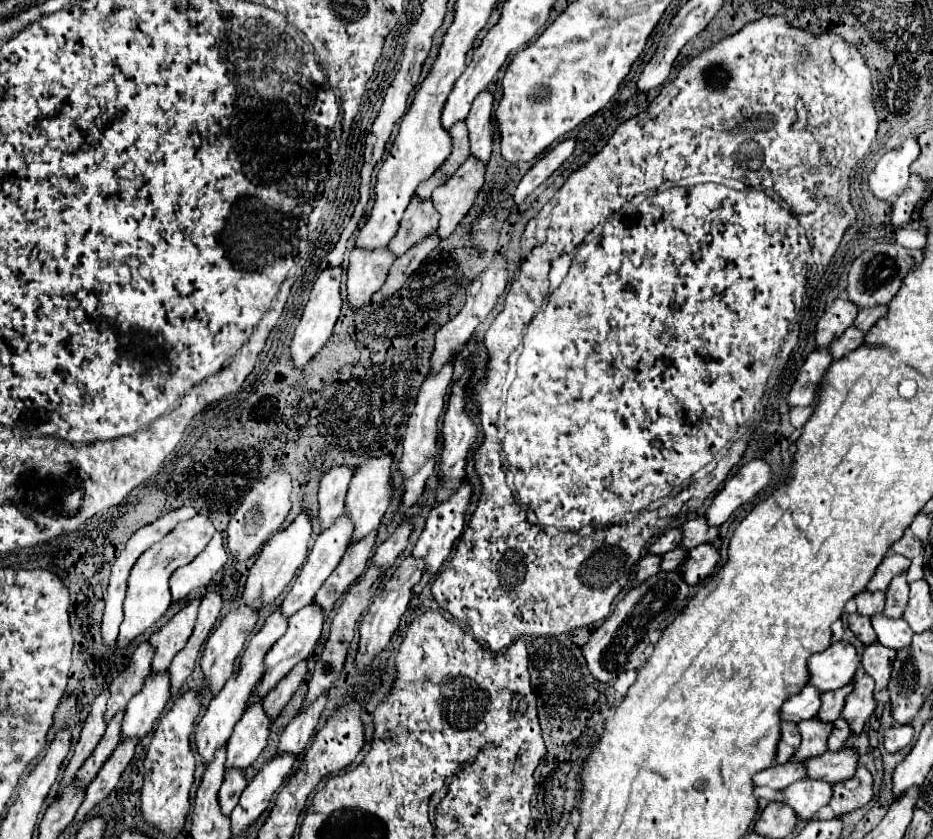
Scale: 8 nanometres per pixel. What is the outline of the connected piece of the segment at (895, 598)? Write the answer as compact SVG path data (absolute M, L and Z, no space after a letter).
M900 573L890 581L890 585L886 589L884 615L886 617L902 617L906 603L908 603L908 581L906 581L906 573Z

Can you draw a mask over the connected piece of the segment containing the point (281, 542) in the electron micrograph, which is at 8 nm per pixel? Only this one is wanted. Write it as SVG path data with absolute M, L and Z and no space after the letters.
M302 509L294 519L292 523L274 533L266 545L262 547L256 563L252 565L250 569L250 575L248 575L248 581L246 581L246 587L244 587L244 601L248 605L254 605L258 609L264 609L268 605L274 603L274 599L284 591L284 587L290 583L290 579L294 577L296 569L302 567L302 563L306 561L308 557L308 541L310 541L310 535L312 535L312 519L310 519L310 511L308 509Z

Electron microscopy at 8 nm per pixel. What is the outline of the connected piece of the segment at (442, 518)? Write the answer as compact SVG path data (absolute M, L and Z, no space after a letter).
M462 477L462 483L460 483L460 489L456 489L456 493L452 493L452 497L448 497L448 501L442 501L438 507L432 509L428 521L426 521L426 527L416 543L416 547L412 549L412 555L414 557L420 557L426 561L426 571L422 575L422 581L414 585L414 593L420 593L424 589L424 585L428 581L432 581L438 573L438 569L442 567L442 563L448 559L450 551L452 551L452 545L454 541L462 535L462 529L464 529L464 521L466 521L466 511L470 507L470 497L472 497L472 491L474 487L468 483L466 477Z

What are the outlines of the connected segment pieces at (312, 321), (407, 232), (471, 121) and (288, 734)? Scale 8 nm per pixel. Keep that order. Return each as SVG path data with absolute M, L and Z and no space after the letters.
M342 265L326 267L318 275L318 279L314 281L314 285L310 289L310 295L308 295L308 303L306 303L306 307L302 311L302 317L298 321L298 327L296 327L292 349L290 349L290 355L292 355L292 361L294 361L296 367L304 367L324 347L324 343L332 335L332 329L334 329L334 325L340 317L340 309L342 309L340 281L342 281Z
M414 195L408 209L404 211L400 229L394 235L394 239L388 243L388 247L392 249L392 253L396 257L404 255L410 247L420 243L428 233L432 233L436 229L438 221L440 221L440 215L436 213L432 199L420 201L420 197Z
M486 89L474 99L474 105L466 117L470 131L470 151L476 159L488 161L494 139L494 95Z
M322 693L316 701L312 701L312 705L298 709L298 713L286 725L286 729L280 737L280 747L278 747L280 753L300 755L300 751L304 751L308 739L316 731L316 725L318 725L318 719L320 719L320 713L322 713L326 701L328 701L328 693Z

